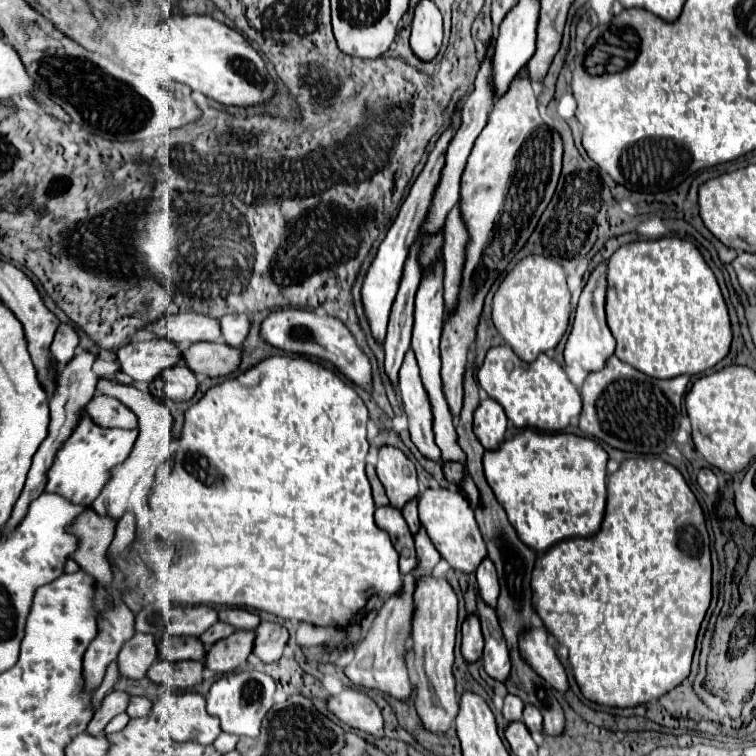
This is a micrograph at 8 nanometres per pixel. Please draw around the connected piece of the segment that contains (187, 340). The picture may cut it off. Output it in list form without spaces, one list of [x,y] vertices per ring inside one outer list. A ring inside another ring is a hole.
[[[168,314],[144,326],[144,330],[158,338],[166,338],[180,350],[186,350],[190,344],[200,340],[220,340],[218,320],[206,314]]]

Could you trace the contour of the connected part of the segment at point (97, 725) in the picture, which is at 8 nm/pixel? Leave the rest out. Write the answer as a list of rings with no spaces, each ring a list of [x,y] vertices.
[[[118,690],[106,694],[106,698],[104,698],[102,704],[100,704],[100,708],[94,712],[94,716],[92,716],[86,732],[88,732],[90,736],[102,734],[102,732],[104,732],[104,726],[106,726],[116,714],[120,714],[120,712],[126,710],[128,698],[130,698],[130,696],[128,696],[126,692],[118,692]]]

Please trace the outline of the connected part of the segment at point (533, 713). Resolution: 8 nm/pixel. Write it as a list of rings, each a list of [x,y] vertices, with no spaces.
[[[526,704],[524,708],[524,724],[528,726],[530,732],[540,732],[542,734],[542,714],[536,706]]]

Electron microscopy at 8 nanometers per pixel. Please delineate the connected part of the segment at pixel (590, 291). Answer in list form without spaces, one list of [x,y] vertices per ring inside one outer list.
[[[602,260],[590,274],[582,294],[580,294],[580,302],[576,308],[576,320],[574,320],[574,328],[568,336],[566,342],[566,350],[564,350],[564,358],[566,364],[572,362],[580,362],[584,366],[586,372],[592,370],[600,370],[604,366],[604,362],[610,358],[610,354],[614,354],[616,342],[614,336],[610,334],[610,328],[606,324],[606,312],[604,312],[604,304],[606,304],[606,274],[608,274],[608,260]]]

